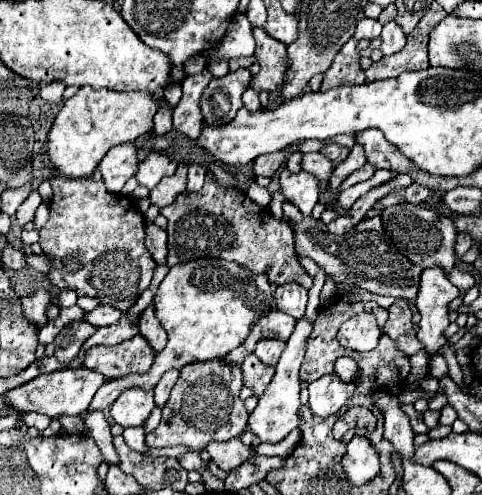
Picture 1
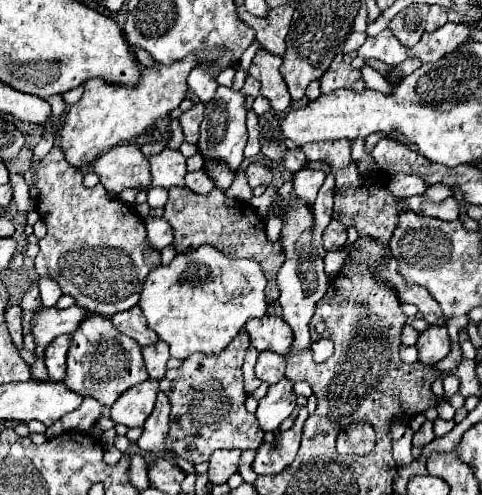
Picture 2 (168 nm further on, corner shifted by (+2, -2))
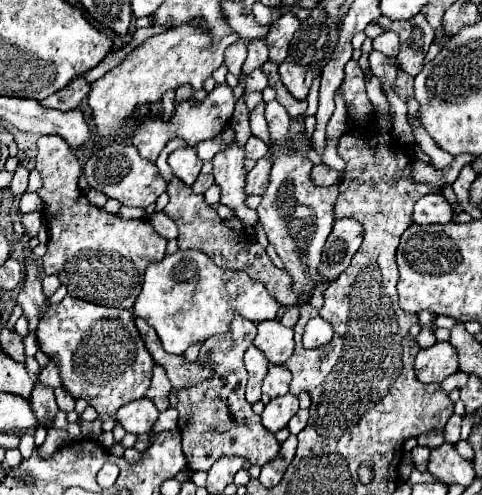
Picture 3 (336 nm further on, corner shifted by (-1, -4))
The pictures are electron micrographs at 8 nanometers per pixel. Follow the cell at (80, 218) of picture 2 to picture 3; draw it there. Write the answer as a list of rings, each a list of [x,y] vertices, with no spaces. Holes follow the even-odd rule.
[[[44,135],[38,139],[36,171],[42,175],[38,195],[44,203],[42,215],[50,233],[48,251],[42,257],[46,275],[56,275],[66,285],[68,295],[96,305],[132,309],[140,293],[144,271],[150,263],[166,257],[164,241],[148,221],[122,219],[90,205],[78,187],[80,163],[70,145],[60,135]]]

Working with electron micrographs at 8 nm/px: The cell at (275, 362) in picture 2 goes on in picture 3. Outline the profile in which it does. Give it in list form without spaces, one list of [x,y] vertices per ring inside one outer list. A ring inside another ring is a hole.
[[[270,365],[268,373],[264,377],[264,383],[262,383],[262,393],[270,395],[270,397],[284,395],[284,393],[288,393],[290,379],[292,379],[292,375],[284,365]]]

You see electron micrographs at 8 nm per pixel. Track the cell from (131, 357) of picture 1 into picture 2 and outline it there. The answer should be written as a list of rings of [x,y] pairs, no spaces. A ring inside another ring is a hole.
[[[91,313],[91,317],[85,317],[85,321],[81,321],[81,325],[71,333],[71,337],[73,341],[67,353],[65,385],[81,393],[83,397],[93,397],[101,401],[101,405],[111,407],[127,389],[149,379],[143,365],[141,345],[137,345],[137,341],[133,341],[131,337],[117,333],[109,317]]]

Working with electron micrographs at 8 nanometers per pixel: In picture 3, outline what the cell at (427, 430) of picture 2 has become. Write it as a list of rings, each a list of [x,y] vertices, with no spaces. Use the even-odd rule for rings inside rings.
[[[414,447],[412,449],[412,459],[414,459],[414,465],[420,469],[420,471],[426,471],[426,465],[428,465],[428,457],[430,457],[430,447]]]

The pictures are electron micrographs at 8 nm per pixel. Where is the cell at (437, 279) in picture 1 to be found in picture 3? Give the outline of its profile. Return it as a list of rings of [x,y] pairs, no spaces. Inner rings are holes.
[[[438,341],[416,355],[416,375],[422,383],[440,383],[458,371],[456,349],[448,341]]]

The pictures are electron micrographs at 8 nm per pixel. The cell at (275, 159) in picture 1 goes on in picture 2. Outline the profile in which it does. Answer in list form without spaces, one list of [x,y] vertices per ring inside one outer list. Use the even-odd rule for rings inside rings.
[[[251,163],[247,167],[247,177],[249,177],[249,185],[251,187],[259,187],[259,185],[269,185],[269,173],[271,169],[261,165],[261,163]]]

